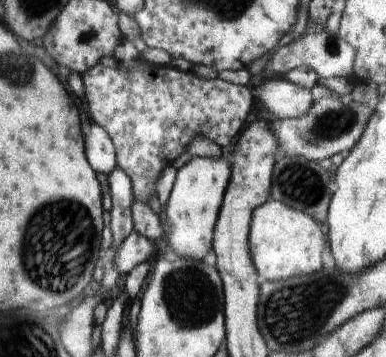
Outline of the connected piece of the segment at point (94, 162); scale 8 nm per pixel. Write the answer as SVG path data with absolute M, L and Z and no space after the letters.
M94 121L90 125L90 133L85 137L88 163L96 173L108 175L117 166L114 144L102 126Z

